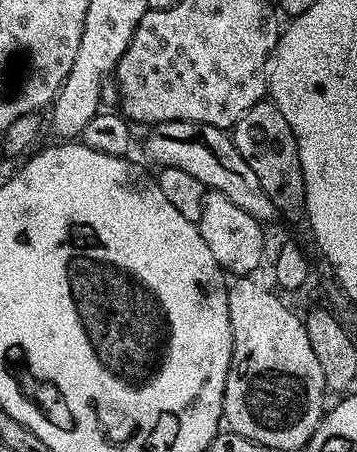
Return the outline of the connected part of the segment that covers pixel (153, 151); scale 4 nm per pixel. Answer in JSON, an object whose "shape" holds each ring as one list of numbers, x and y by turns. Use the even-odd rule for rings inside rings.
{"shape":[[164,122,153,125,146,136,146,156,154,166,179,168,192,174,192,178,200,178,207,190,224,194,231,202,236,202,240,210,252,214,260,222,279,219,280,213,268,194,264,194,264,186,260,186,260,178,256,178,252,166,240,158,240,150,236,150,233,139,223,129,200,122]]}

